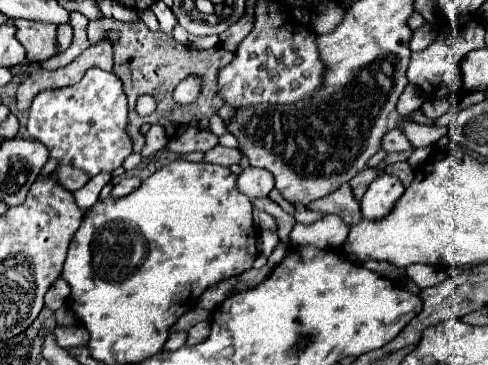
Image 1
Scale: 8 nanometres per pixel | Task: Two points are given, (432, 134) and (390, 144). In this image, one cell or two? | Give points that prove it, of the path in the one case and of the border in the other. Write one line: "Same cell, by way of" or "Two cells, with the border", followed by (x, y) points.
Two cells, with the border (398, 127), (403, 131), (403, 134), (405, 134), (407, 140), (409, 140), (412, 147)

